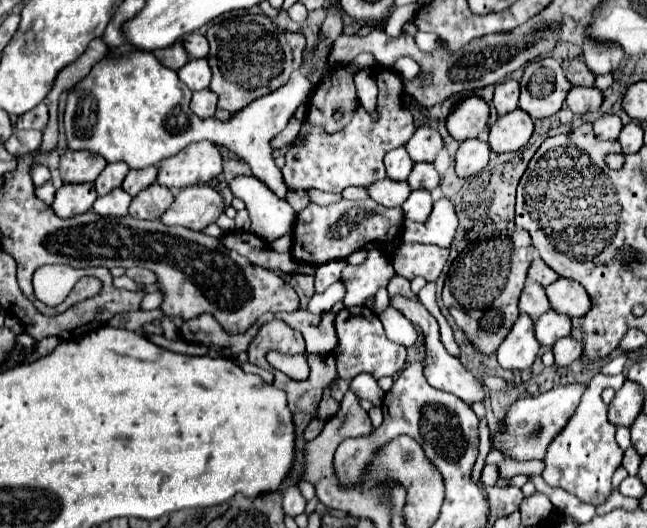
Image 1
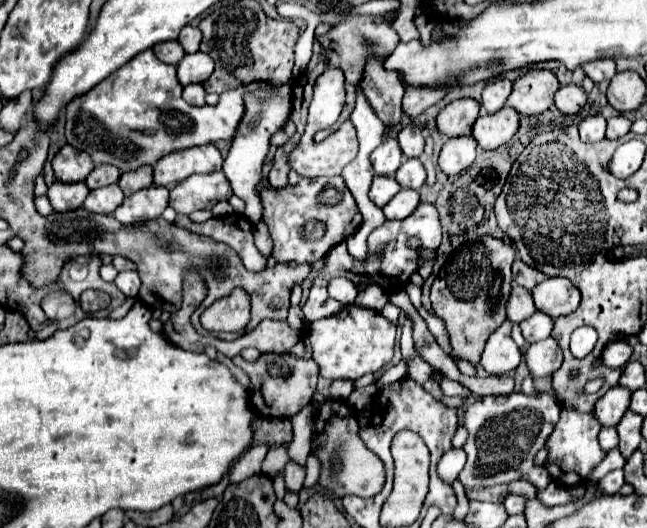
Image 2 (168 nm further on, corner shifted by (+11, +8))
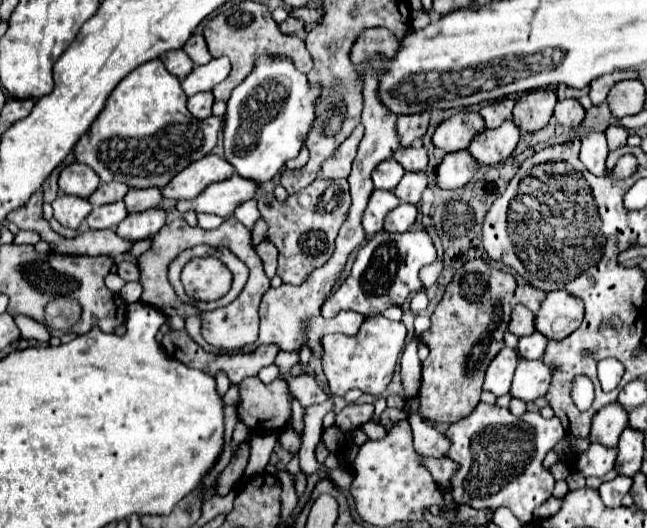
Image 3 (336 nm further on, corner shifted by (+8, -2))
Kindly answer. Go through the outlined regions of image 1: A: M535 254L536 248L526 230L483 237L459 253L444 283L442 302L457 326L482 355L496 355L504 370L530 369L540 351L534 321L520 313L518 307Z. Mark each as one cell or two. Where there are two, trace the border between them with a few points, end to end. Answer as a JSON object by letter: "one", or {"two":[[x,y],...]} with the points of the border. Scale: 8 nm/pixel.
{"A":{"two":[[520,313],[510,327],[508,334],[498,345],[496,354]]}}

